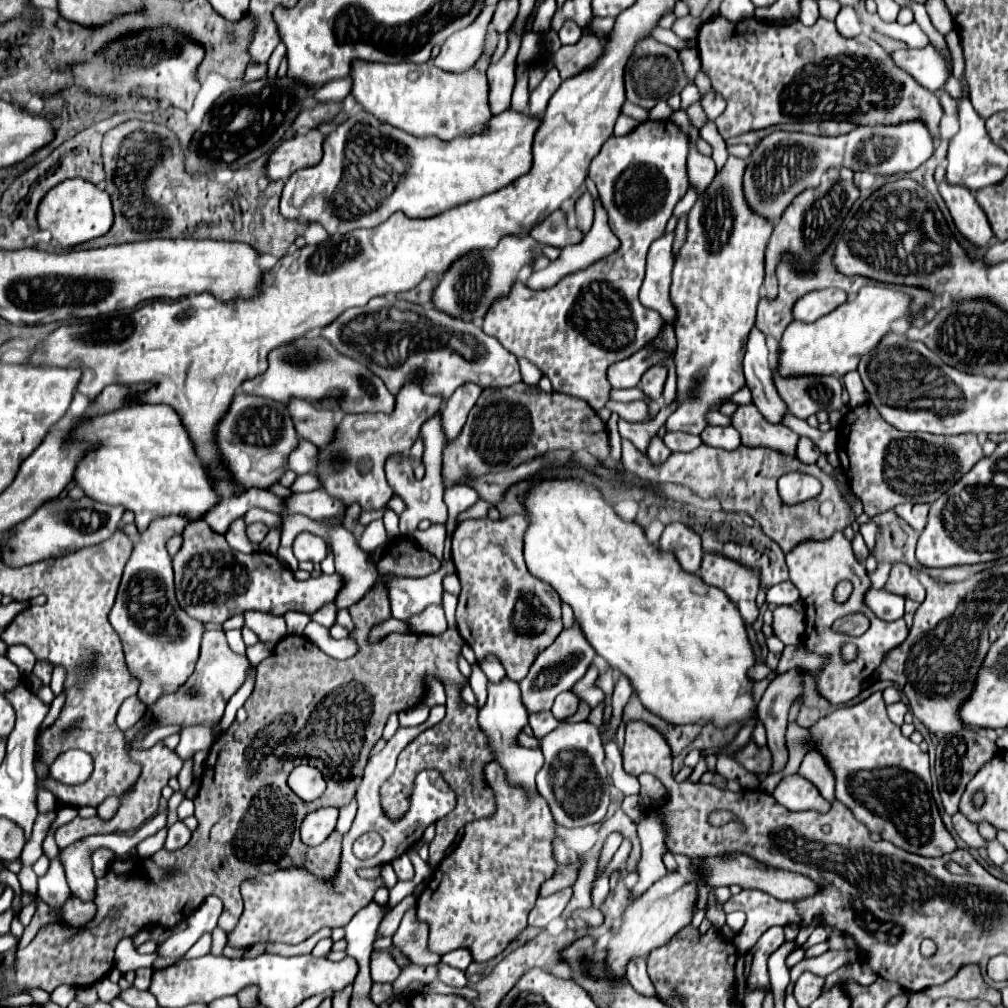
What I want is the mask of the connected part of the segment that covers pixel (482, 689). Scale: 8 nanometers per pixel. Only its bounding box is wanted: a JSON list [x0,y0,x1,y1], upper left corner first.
[470,664,488,708]

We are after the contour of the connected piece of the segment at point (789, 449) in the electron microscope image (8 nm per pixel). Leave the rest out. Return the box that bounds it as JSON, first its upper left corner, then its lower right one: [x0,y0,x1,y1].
[730,404,798,456]

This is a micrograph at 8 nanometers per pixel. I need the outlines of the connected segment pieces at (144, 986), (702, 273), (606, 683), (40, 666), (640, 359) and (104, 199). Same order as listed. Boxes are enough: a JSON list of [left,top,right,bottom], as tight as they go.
[[134,968,152,990],[666,156,772,434],[598,670,614,718],[32,660,52,684],[606,346,658,388],[36,178,114,248]]

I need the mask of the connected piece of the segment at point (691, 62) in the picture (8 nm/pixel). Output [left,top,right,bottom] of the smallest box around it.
[680,48,700,82]

